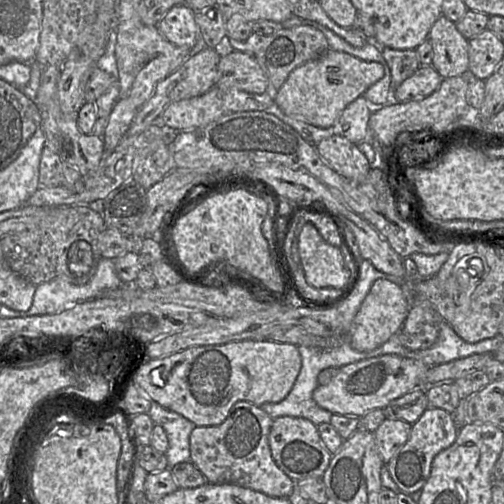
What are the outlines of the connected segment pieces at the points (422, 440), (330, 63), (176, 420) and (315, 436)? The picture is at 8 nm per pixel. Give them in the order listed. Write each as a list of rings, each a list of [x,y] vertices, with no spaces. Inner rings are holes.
[[[427,408],[412,424],[409,439],[404,446],[386,463],[389,473],[399,490],[412,494],[422,489],[427,482],[434,457],[450,447],[456,440],[459,428],[452,414],[438,408]]]
[[[329,49],[320,57],[295,68],[276,93],[274,100],[287,115],[320,128],[328,128],[335,123],[351,102],[383,78],[384,73],[383,65],[378,62],[364,61],[348,53]]]
[[[152,402],[147,414],[154,424],[161,426],[167,434],[168,448],[165,452],[167,469],[182,462],[191,462],[189,440],[196,425],[182,415],[155,402]]]
[[[284,416],[274,419],[268,439],[275,463],[295,482],[322,478],[333,456],[321,440],[318,427],[304,418]]]

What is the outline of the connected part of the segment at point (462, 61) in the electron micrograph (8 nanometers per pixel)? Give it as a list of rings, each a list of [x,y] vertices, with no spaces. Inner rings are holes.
[[[441,15],[433,24],[428,40],[433,48],[432,66],[445,79],[455,76],[466,76],[469,68],[468,46],[466,39],[456,28],[456,24],[447,17]]]

